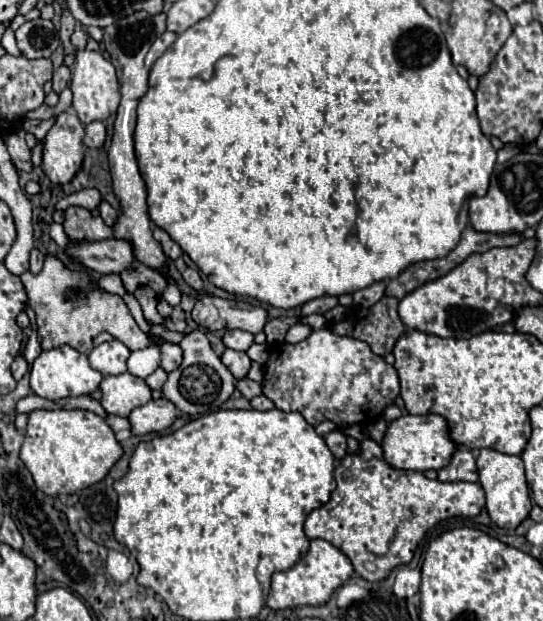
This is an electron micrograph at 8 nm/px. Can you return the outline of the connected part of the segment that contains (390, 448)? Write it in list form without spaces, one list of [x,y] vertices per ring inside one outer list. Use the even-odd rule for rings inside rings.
[[[403,414],[401,418],[389,424],[387,434],[383,438],[385,460],[393,468],[401,468],[401,470],[419,470],[419,472],[425,472],[431,468],[439,470],[447,466],[455,448],[457,444],[449,438],[449,424],[439,414],[423,414],[423,416]]]

